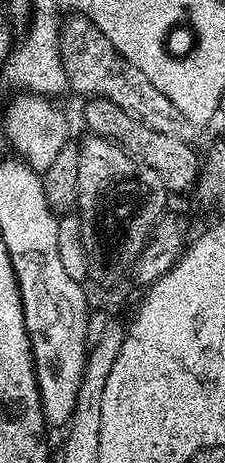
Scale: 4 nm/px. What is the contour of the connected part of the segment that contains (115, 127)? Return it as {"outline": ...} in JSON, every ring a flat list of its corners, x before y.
{"outline":[[90,98,86,103,89,103,85,107,85,123,90,127,88,130,94,135,103,135,106,139,120,143,126,151,151,169,155,169,155,173,159,173,163,181,166,192,185,191,189,186,190,190,198,182,199,159,197,163,197,155,193,152,192,145,185,143,189,141,178,135,155,133,155,129,147,129,147,125,131,117,131,113,123,113,123,109,115,105,115,101]]}

